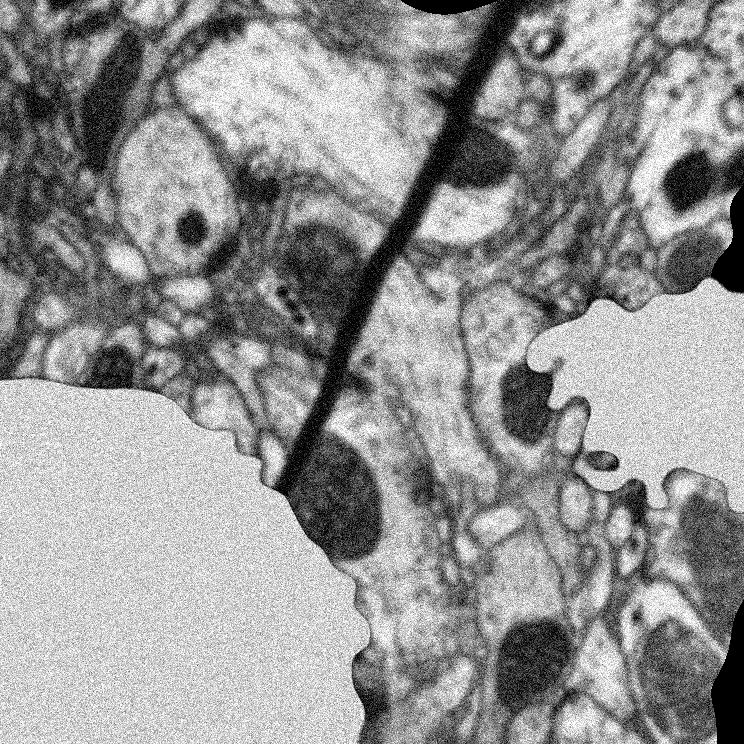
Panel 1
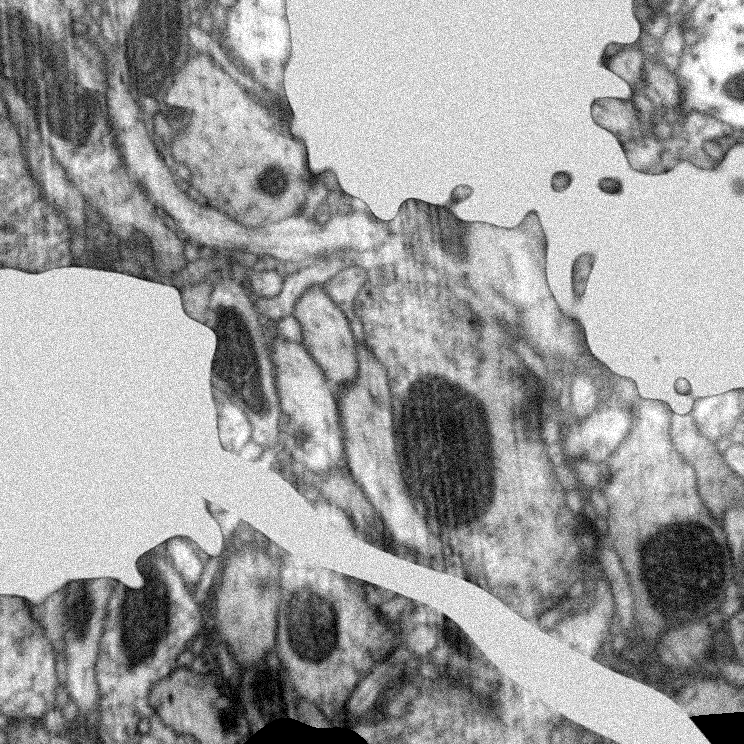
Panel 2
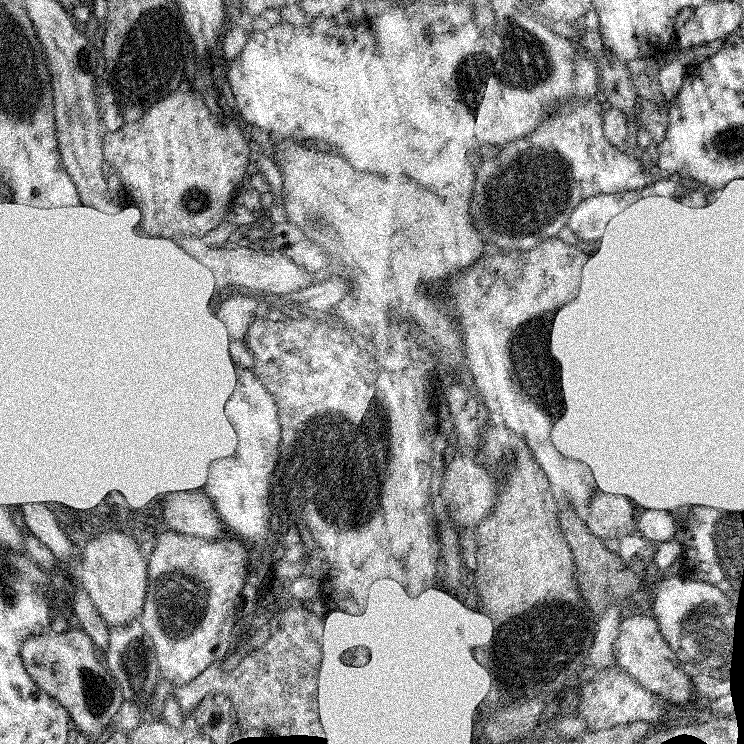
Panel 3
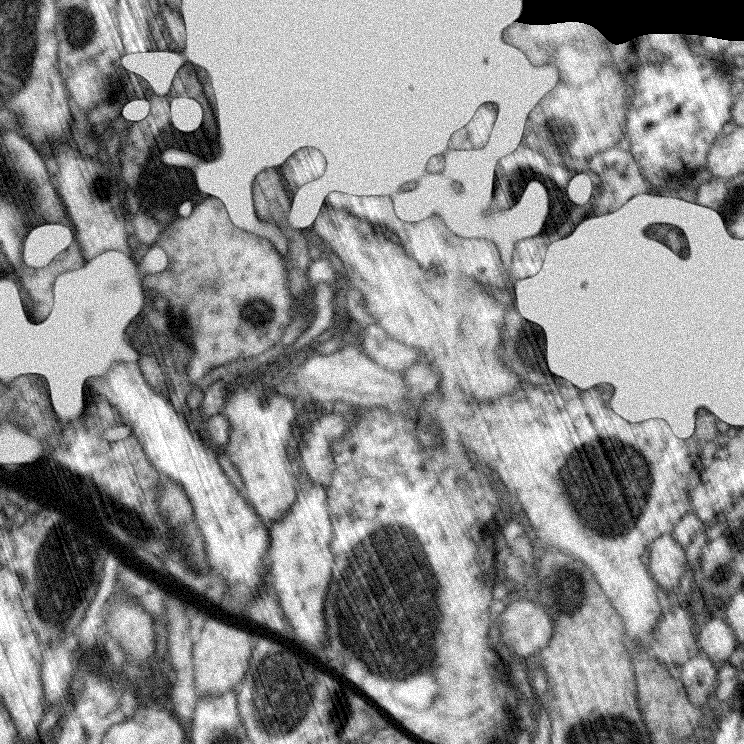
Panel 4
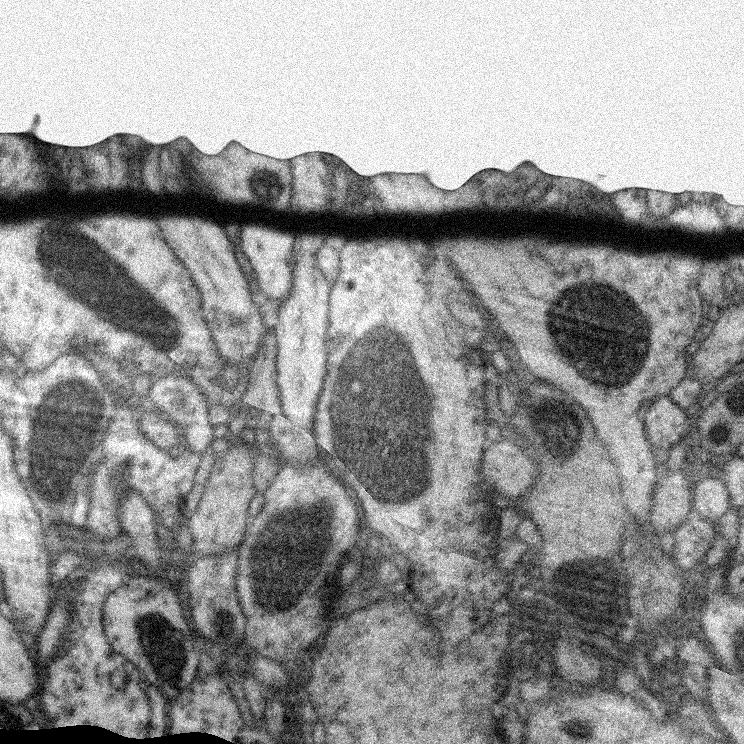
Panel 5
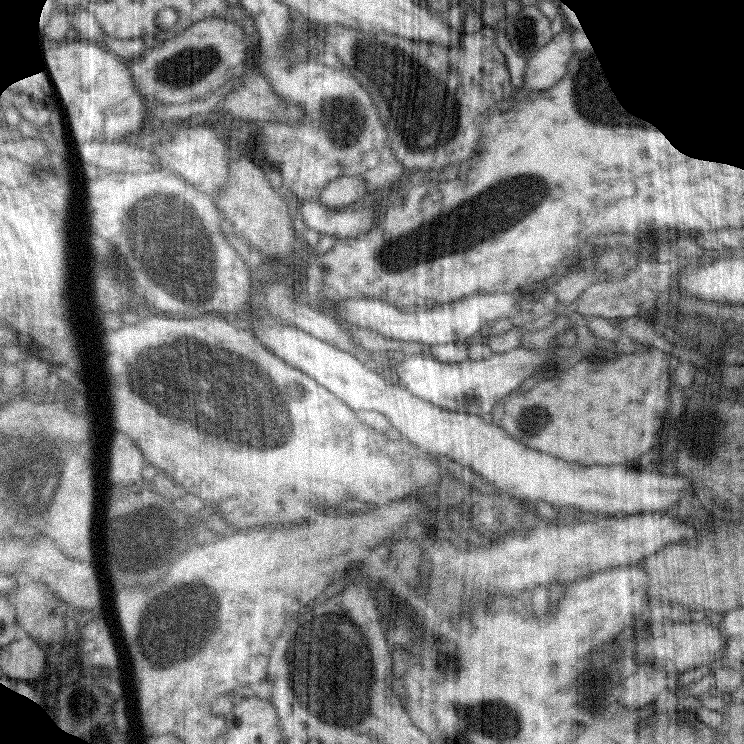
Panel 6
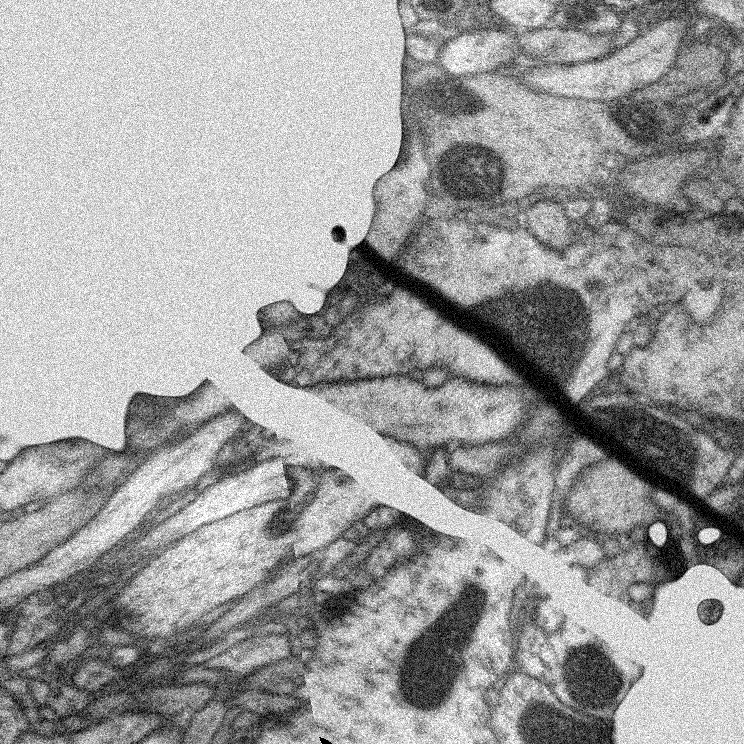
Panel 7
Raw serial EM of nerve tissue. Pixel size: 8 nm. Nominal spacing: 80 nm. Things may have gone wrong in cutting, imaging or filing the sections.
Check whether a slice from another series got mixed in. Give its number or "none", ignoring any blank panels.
none

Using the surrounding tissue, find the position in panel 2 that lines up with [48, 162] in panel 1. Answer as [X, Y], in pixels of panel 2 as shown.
[129, 127]

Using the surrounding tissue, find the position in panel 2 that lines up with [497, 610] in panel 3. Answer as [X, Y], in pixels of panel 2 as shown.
[631, 526]

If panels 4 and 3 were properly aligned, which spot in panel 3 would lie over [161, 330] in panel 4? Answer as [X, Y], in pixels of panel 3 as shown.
[113, 205]

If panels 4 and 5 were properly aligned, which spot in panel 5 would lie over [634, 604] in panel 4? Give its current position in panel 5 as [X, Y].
[628, 455]

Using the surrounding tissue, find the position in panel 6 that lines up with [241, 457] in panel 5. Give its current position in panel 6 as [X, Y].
[278, 243]

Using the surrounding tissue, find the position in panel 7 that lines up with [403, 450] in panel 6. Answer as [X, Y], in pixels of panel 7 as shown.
[403, 358]

